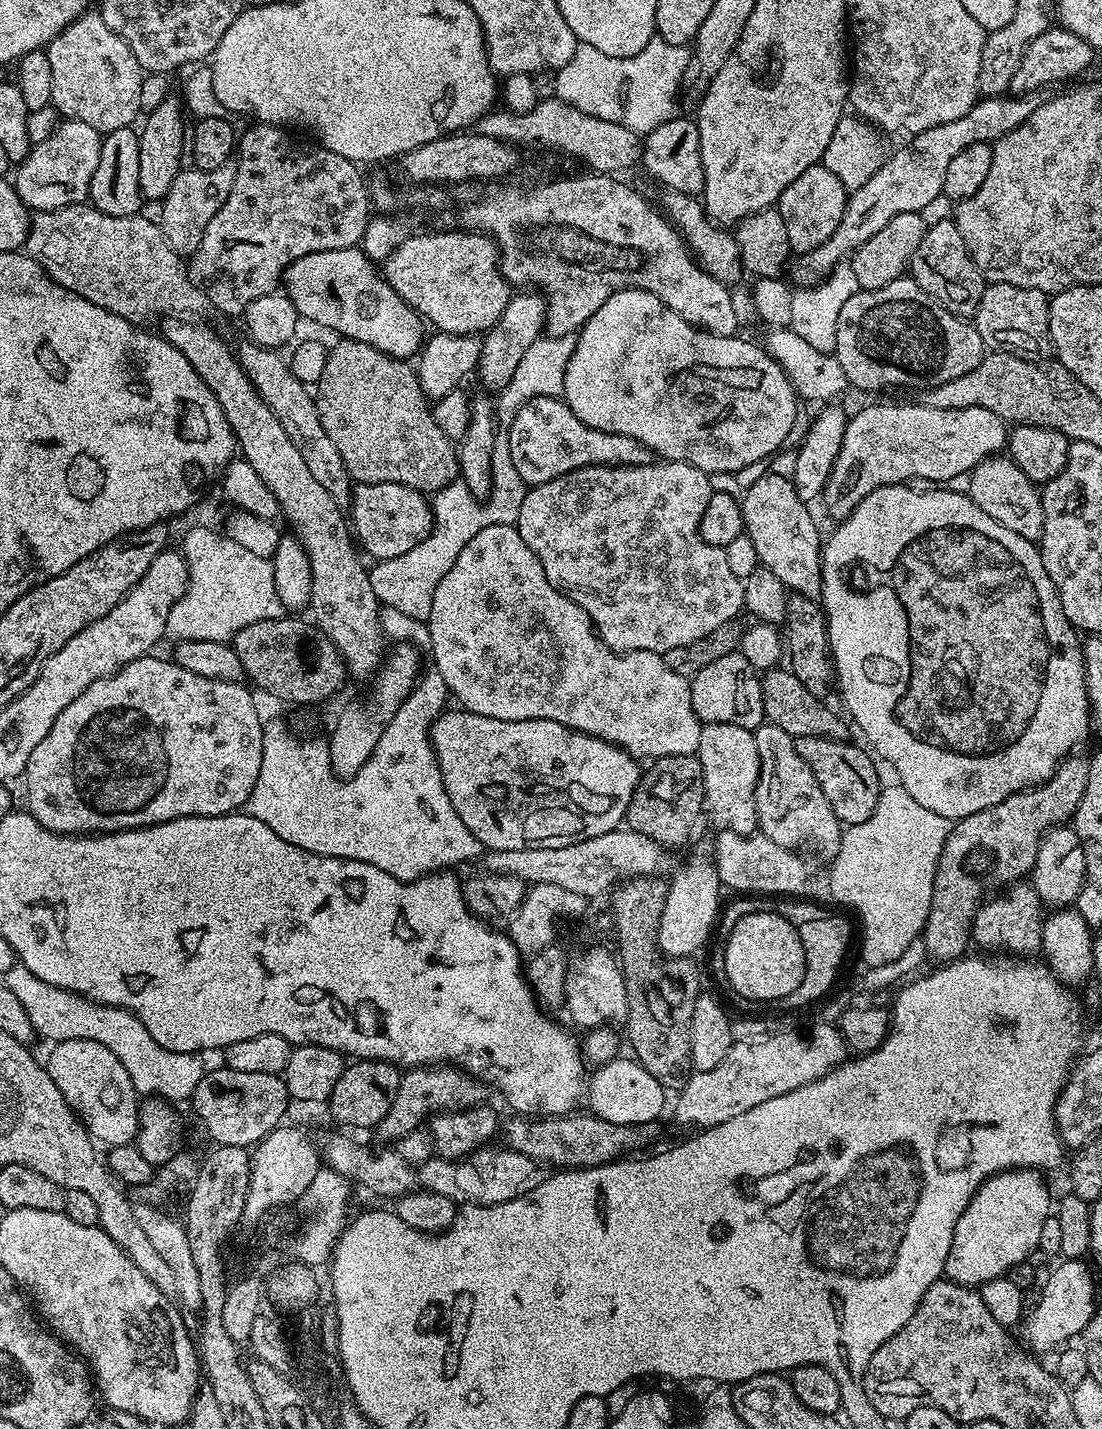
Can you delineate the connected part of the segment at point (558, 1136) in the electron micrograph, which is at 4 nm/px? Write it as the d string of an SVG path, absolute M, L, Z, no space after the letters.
M569 1114L551 1118L512 1118L503 1121L503 1143L518 1154L526 1154L535 1164L552 1170L569 1168L597 1168L614 1160L636 1154L639 1148L652 1144L660 1136L660 1124L619 1124L606 1122L591 1114Z

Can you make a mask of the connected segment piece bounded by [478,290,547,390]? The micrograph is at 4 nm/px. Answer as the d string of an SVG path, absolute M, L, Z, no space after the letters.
M534 290L517 291L506 310L502 310L502 318L498 318L498 322L485 333L478 377L490 388L504 389L510 378L514 378L514 370L518 370L526 350L530 350L545 331L546 319L547 301L543 295Z

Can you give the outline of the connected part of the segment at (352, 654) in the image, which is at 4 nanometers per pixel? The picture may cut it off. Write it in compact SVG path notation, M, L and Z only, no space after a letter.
M180 318L165 320L168 321L162 329L164 339L171 342L178 350L182 350L182 354L186 354L194 370L198 370L206 386L210 386L210 390L218 398L218 404L222 406L222 412L226 414L226 420L230 422L233 434L236 435L239 455L248 460L250 466L258 470L258 476L262 478L262 482L270 486L280 506L283 519L286 518L292 523L291 531L302 542L310 558L311 570L314 574L314 594L310 612L316 615L314 617L316 627L326 634L326 638L330 638L330 642L334 642L334 646L342 654L344 664L348 668L348 675L353 681L355 679L371 681L380 671L386 655L386 647L384 648L386 637L381 616L382 605L380 599L374 594L374 586L370 586L369 565L360 561L362 552L354 539L354 531L345 509L343 512L340 509L343 507L330 494L330 490L326 490L326 486L320 485L318 478L310 474L305 460L302 459L302 454L298 454L298 446L290 442L290 434L282 430L282 422L278 422L278 418L274 418L274 410L266 406L254 382L244 372L244 367L240 364L239 355L234 348L231 348L208 324L183 324L180 321L183 319Z

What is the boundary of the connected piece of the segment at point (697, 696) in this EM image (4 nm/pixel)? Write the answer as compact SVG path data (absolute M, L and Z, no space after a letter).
M739 650L726 654L726 658L718 658L718 662L710 662L710 666L702 666L690 680L690 702L701 725L733 724L753 730L759 728L766 720L761 677L758 669Z

